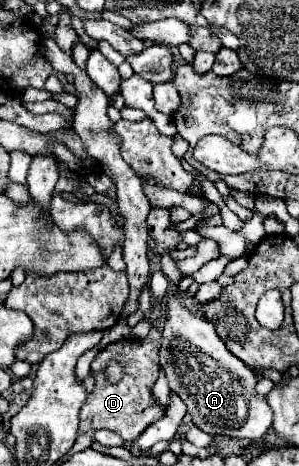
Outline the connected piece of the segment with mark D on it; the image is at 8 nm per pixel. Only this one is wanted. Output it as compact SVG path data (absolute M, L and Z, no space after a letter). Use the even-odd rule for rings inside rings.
M155 327L149 331L147 339L143 339L143 341L129 343L129 339L121 339L117 343L107 345L103 351L99 351L95 361L91 363L91 371L95 373L95 387L93 387L91 395L87 397L85 405L81 407L79 433L85 433L89 429L93 429L93 431L109 429L109 431L115 431L117 435L121 435L125 441L133 441L151 423L161 419L163 407L153 399L153 395L149 391L159 375L159 331ZM111 359L119 361L123 367L123 377L119 383L109 383L103 375L105 367Z

